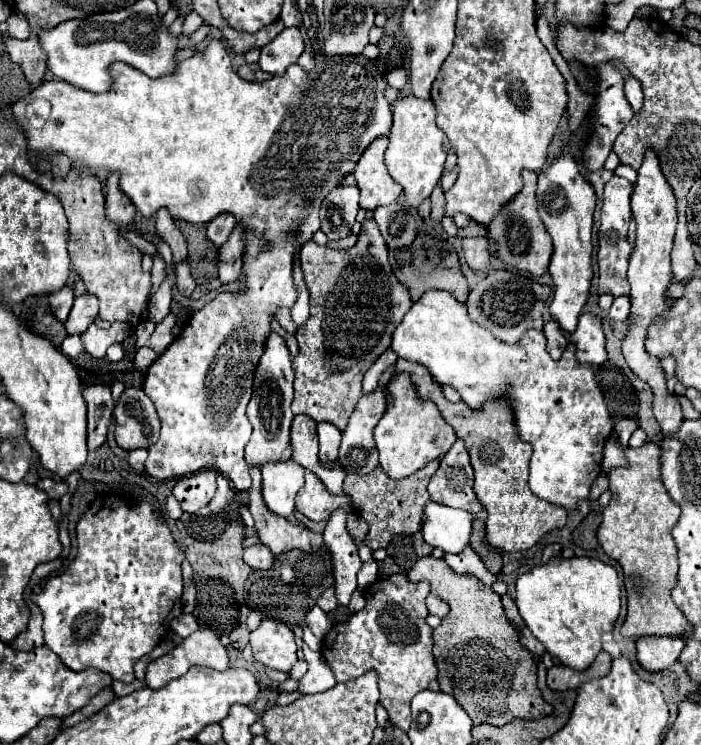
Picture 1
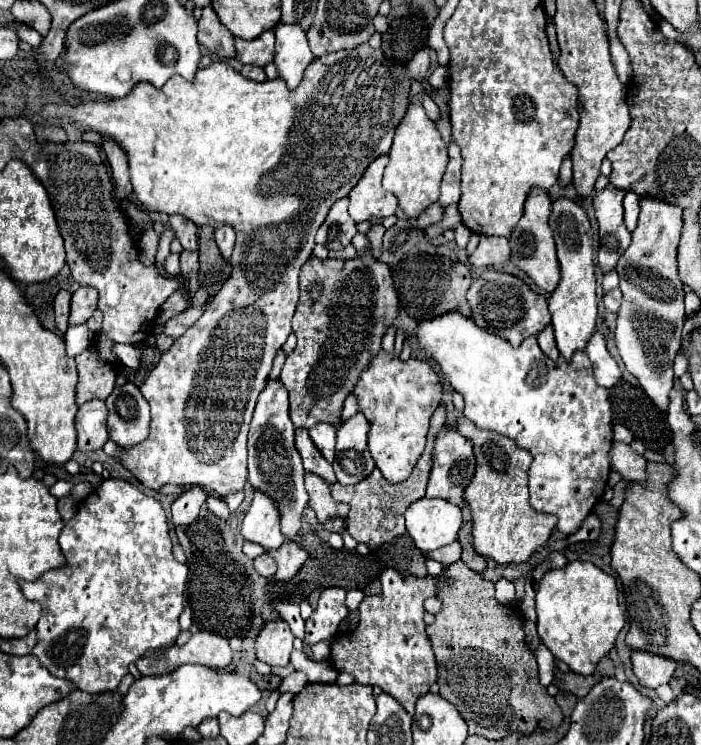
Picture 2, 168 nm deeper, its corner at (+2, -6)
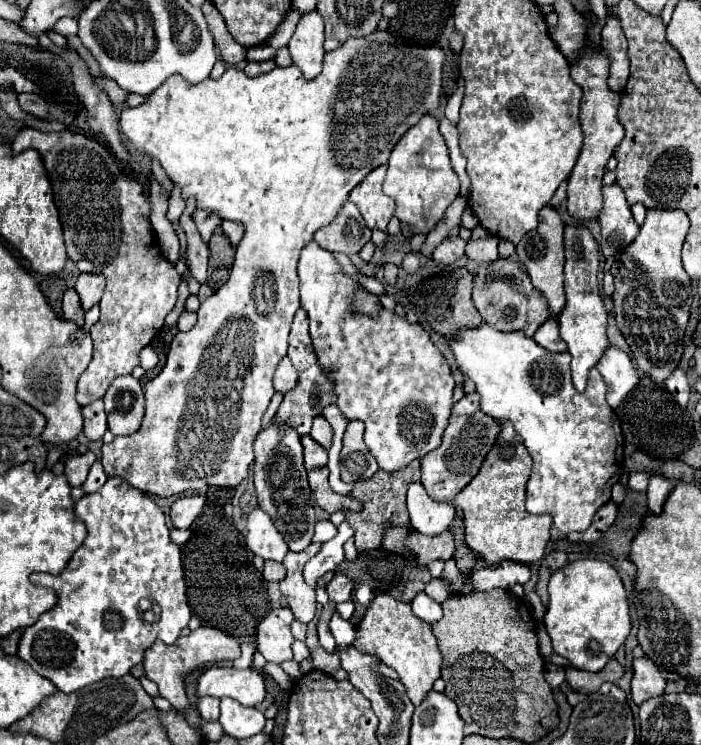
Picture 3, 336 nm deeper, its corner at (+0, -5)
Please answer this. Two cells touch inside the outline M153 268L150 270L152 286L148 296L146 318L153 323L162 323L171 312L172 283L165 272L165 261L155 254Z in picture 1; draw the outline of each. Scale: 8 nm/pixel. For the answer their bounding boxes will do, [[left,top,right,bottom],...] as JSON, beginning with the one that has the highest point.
[[148,254,167,301],[146,278,172,323]]

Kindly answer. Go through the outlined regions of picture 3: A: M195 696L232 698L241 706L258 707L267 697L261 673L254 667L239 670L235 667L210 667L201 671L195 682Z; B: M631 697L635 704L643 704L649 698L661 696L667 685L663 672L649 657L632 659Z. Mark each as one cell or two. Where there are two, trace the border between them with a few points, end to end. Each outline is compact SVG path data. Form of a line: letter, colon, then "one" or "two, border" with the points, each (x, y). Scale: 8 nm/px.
A: one
B: one

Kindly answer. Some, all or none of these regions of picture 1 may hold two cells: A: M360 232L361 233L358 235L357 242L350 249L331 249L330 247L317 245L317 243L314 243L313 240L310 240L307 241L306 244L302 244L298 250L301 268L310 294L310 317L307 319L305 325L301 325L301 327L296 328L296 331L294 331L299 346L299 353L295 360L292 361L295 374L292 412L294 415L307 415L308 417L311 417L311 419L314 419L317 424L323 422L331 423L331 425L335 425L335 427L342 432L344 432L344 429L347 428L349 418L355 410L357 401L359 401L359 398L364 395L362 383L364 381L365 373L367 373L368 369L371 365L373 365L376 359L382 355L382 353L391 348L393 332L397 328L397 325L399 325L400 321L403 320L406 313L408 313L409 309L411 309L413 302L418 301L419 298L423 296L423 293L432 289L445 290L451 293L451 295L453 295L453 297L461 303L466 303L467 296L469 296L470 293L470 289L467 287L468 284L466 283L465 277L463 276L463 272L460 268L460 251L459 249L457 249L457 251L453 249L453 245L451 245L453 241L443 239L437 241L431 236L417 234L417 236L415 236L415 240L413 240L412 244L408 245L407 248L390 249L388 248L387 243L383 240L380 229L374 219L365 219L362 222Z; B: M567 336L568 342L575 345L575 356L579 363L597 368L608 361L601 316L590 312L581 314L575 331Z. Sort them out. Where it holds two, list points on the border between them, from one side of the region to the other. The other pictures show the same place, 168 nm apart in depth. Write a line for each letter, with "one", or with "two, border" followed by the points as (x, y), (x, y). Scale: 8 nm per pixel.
A: two, border (390, 249), (387, 256), (391, 270), (413, 301)
B: one

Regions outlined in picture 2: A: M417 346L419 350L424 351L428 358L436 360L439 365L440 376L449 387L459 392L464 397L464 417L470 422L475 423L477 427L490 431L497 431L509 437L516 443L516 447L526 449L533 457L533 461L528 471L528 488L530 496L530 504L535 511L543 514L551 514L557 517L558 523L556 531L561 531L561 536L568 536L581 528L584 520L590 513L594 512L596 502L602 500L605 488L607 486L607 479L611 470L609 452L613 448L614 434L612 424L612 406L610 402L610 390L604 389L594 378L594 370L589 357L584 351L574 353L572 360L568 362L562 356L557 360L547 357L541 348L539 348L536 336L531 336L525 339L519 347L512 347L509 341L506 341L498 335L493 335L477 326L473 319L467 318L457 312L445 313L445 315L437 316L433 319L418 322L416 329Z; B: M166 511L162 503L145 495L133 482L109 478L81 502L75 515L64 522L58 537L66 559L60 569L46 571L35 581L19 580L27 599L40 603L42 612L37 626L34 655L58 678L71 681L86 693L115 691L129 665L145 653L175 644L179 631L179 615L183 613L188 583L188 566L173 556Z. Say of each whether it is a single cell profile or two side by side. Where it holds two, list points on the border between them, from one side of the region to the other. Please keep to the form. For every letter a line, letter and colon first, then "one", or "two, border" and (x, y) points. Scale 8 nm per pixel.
A: one
B: one

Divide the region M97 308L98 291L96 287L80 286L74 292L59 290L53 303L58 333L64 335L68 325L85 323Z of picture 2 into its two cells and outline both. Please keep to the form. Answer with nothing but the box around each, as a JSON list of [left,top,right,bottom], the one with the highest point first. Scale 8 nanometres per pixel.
[[68,286,98,325],[54,290,72,335]]

